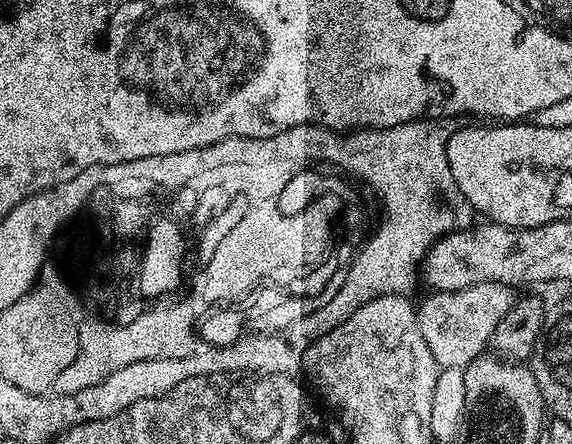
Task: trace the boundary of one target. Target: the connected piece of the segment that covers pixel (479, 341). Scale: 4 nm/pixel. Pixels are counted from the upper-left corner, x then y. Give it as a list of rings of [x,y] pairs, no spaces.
[[[477,283],[468,289],[436,291],[427,296],[416,307],[420,333],[439,368],[463,369],[490,347],[490,338],[496,325],[500,325],[500,317],[508,313],[516,298],[515,292],[505,283]]]

